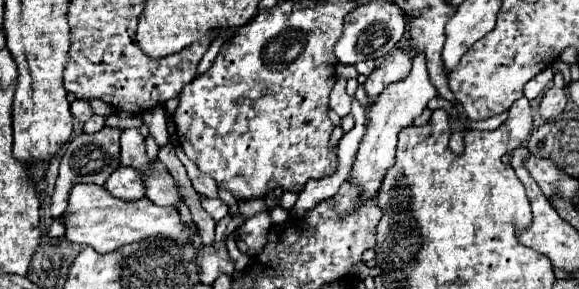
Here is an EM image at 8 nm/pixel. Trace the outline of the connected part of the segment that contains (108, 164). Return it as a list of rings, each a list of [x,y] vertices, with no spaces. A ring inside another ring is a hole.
[[[102,128],[96,134],[80,134],[66,144],[66,154],[60,160],[60,174],[56,180],[54,194],[52,194],[52,206],[50,206],[52,218],[60,218],[64,214],[64,210],[68,206],[68,194],[74,184],[84,182],[84,184],[102,186],[106,182],[106,178],[116,168],[120,168],[118,148],[120,148],[120,130],[118,128]]]

